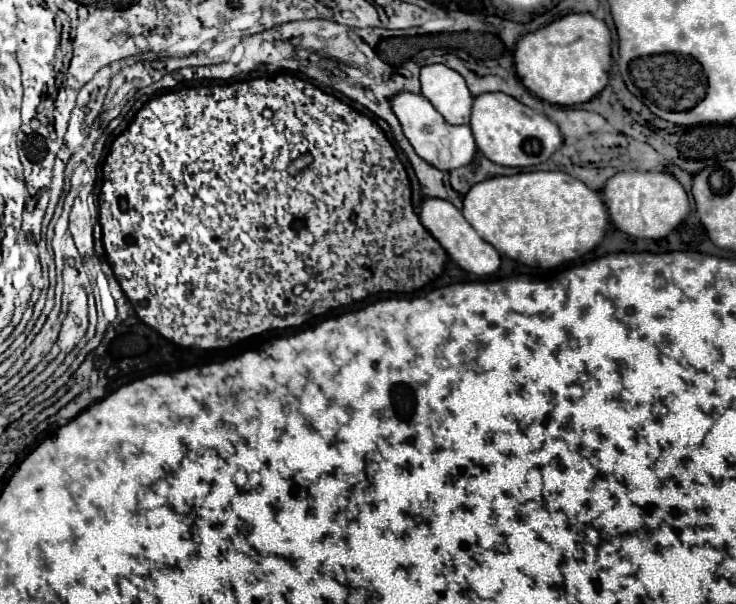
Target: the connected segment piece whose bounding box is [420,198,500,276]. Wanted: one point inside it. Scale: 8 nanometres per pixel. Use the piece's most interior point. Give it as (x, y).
(445, 222)

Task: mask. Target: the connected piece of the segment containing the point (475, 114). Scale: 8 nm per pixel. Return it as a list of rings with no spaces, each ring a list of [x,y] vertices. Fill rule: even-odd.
[[[488,92],[474,98],[470,128],[478,150],[500,166],[536,166],[546,162],[558,150],[558,146],[562,146],[562,134],[556,122],[502,92]]]

